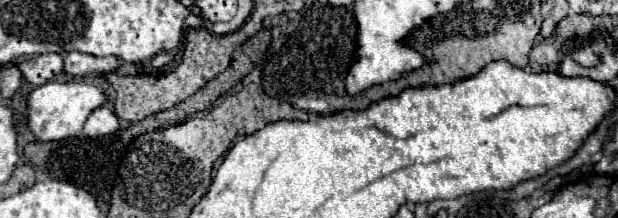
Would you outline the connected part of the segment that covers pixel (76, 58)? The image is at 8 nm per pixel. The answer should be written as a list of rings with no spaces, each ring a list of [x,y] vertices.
[[[69,53],[65,57],[65,73],[69,75],[91,75],[91,73],[107,73],[107,71],[115,71],[119,67],[119,59],[117,57],[95,57],[95,55],[87,55],[87,53]]]

